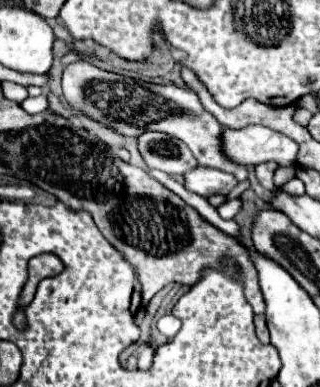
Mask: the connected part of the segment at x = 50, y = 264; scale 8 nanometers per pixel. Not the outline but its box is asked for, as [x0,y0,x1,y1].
[22,253,64,303]

